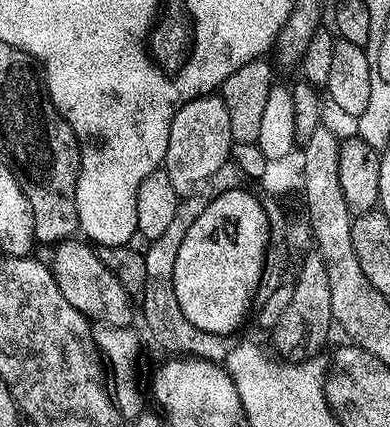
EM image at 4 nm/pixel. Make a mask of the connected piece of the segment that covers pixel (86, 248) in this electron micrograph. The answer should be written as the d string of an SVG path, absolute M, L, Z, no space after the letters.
M73 236L65 241L55 243L50 261L50 269L54 280L58 284L58 292L78 308L93 323L101 326L122 328L131 327L133 299L118 284L118 279L110 273L110 268L102 264L99 253L87 241Z

